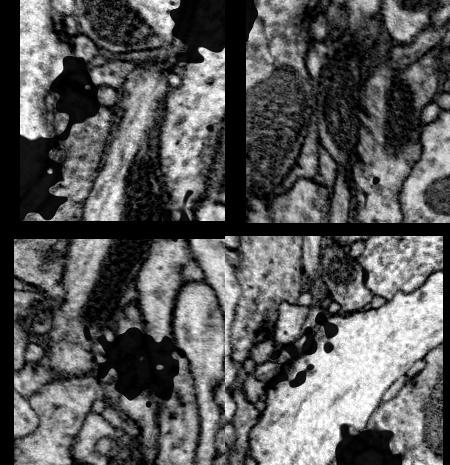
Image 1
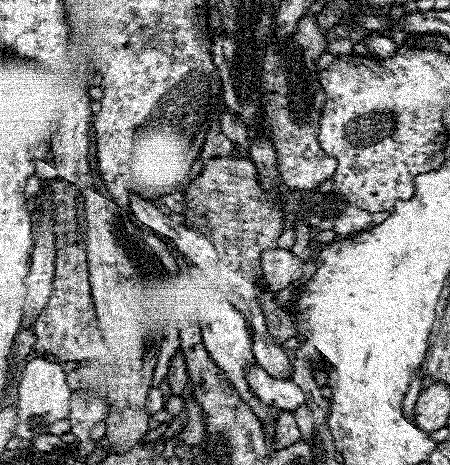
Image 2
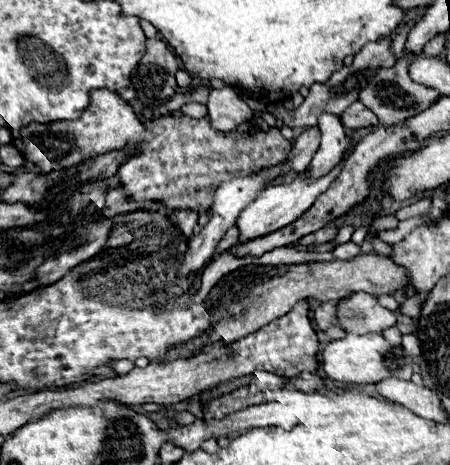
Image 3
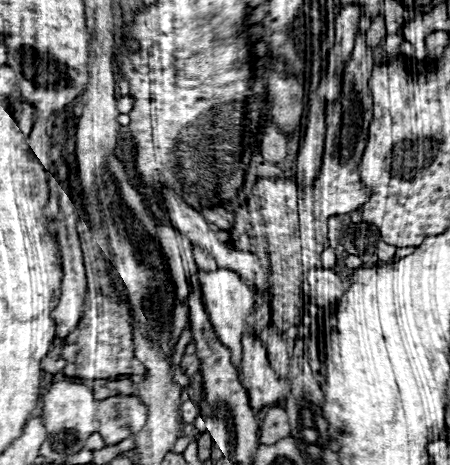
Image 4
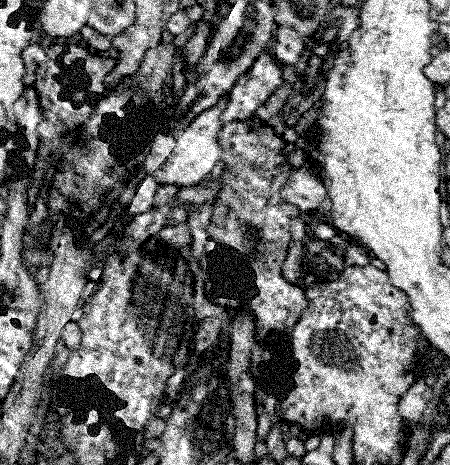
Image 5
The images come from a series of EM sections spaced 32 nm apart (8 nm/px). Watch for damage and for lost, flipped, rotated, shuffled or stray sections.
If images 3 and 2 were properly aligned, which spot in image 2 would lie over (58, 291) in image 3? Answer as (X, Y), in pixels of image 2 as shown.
(199, 59)

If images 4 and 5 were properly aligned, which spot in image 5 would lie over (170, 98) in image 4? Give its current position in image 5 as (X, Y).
(112, 356)

